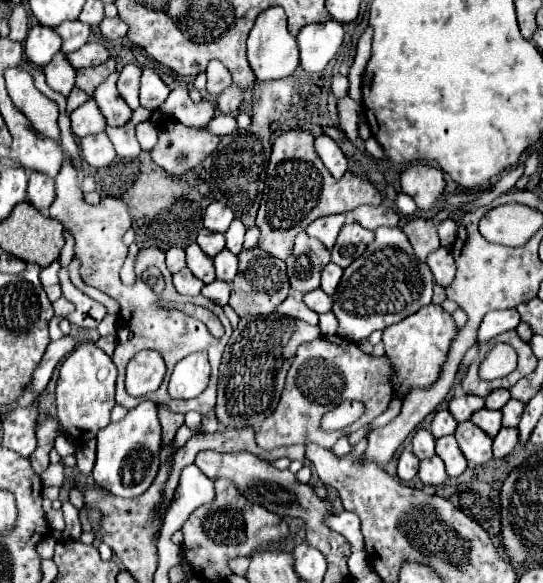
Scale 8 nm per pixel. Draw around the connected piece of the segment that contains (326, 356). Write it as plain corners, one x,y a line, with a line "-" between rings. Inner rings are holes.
320,336
298,348
298,354
288,370
282,398
270,418
266,418
256,432
256,444
264,450
276,446
292,444
318,444
330,450
338,438
370,424
378,414
382,414
392,400
392,386
388,382
388,360
372,358
362,352
354,342
340,336
-
344,400
358,400
366,406
366,412
352,426
338,432
324,432
320,428
320,418
334,410

